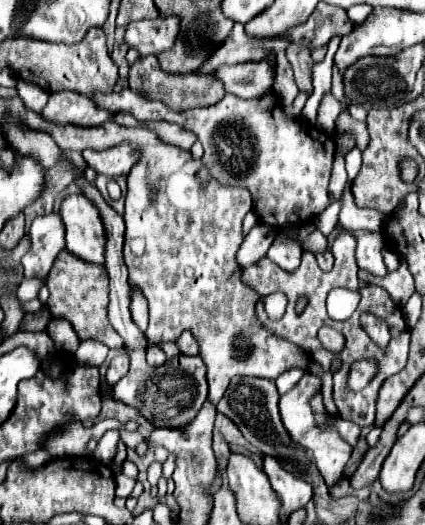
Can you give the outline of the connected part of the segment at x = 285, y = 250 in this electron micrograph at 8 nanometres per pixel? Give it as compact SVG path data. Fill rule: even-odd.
M277 237L277 239L273 241L267 257L269 257L275 265L279 265L283 271L289 271L289 273L291 273L291 271L297 269L299 263L301 263L301 247L299 247L295 241L287 239L287 237Z

